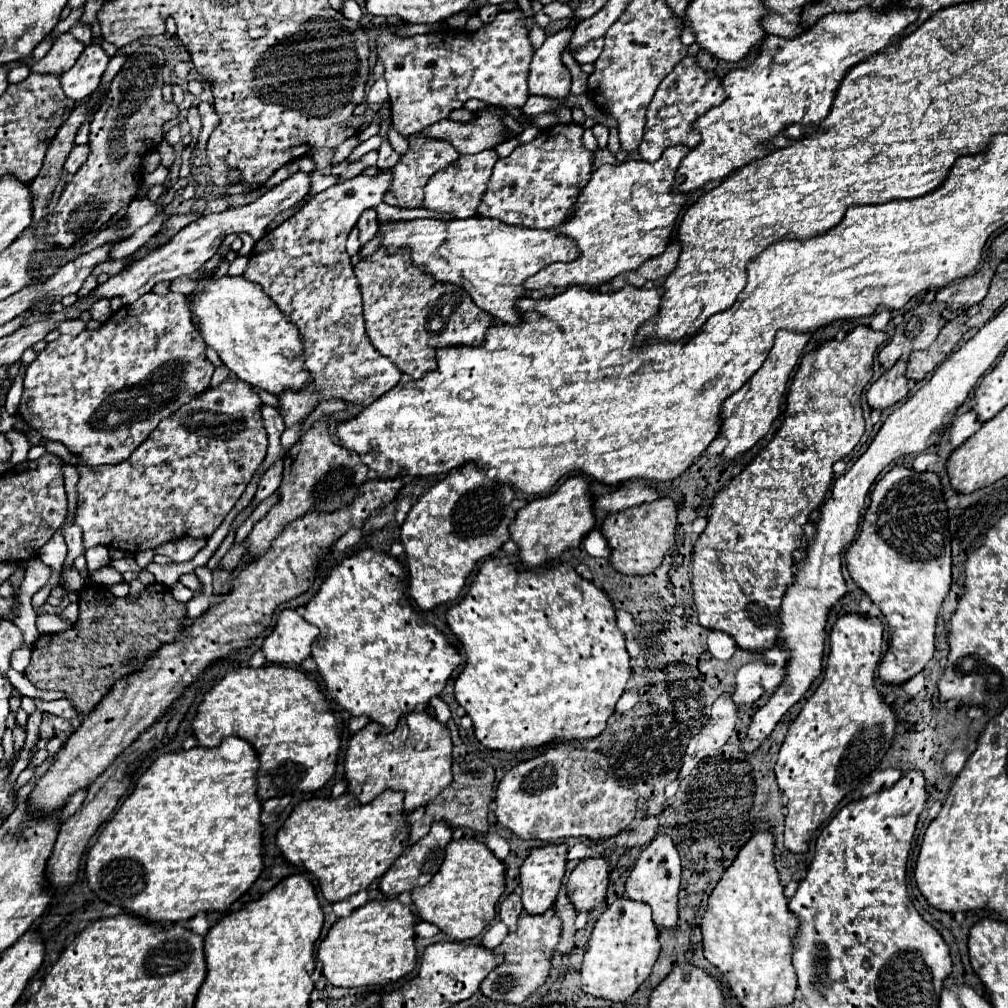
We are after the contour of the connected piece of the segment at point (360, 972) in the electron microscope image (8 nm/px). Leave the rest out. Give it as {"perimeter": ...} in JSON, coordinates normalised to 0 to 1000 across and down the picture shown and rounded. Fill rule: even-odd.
{"perimeter":[[[394,892],[364,894],[360,900],[354,900],[346,910],[334,912],[314,939],[314,951],[320,955],[322,971],[334,979],[346,981],[346,979],[362,979],[362,977],[384,977],[408,965],[412,959],[412,938],[410,938],[412,916],[414,910],[410,908],[410,904],[398,898]]]}

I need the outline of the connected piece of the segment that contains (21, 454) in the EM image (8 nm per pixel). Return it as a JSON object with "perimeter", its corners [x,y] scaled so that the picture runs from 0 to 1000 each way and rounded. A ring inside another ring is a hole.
{"perimeter":[[[10,427],[6,431],[13,444],[13,453],[11,453],[11,459],[17,461],[17,459],[23,459],[27,455],[27,447],[31,443],[27,432],[23,428]]]}

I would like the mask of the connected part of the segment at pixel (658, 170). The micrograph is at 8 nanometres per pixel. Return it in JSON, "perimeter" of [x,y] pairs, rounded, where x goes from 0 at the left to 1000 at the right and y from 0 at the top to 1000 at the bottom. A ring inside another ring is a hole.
{"perimeter":[[[674,144],[664,146],[650,162],[626,158],[614,164],[602,162],[588,170],[568,203],[568,213],[553,225],[555,233],[572,241],[576,253],[566,261],[543,263],[519,281],[521,289],[533,289],[545,283],[553,287],[566,283],[596,283],[616,271],[632,267],[644,255],[658,251],[674,207],[682,197],[678,191],[668,189],[670,170],[682,152],[684,148]]]}

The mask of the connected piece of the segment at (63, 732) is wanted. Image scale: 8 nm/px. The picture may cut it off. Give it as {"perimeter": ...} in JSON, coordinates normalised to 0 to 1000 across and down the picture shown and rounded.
{"perimeter":[[[44,707],[43,713],[51,715],[54,721],[55,731],[59,732],[64,736],[67,731],[74,725],[70,716],[63,711],[51,709],[49,707]]]}

